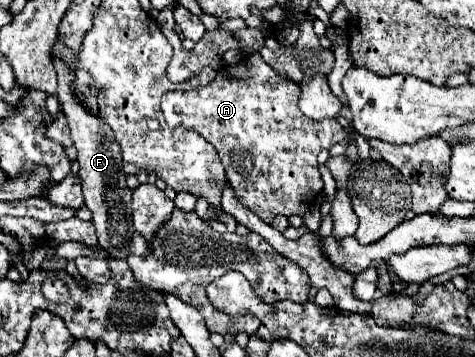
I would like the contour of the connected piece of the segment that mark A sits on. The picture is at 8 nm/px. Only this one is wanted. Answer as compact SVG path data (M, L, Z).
M259 52L251 56L243 56L237 66L221 66L217 70L217 76L211 84L205 84L203 88L191 88L191 90L177 90L167 92L161 100L161 108L167 120L167 126L183 126L201 132L215 150L219 152L219 158L229 184L235 188L237 198L251 208L261 220L271 224L271 220L277 214L283 216L303 216L309 208L309 202L321 194L323 180L317 168L317 154L321 148L331 148L333 144L341 142L341 138L347 138L345 128L335 120L309 120L303 116L303 112L297 106L299 102L299 86L287 78L281 78L263 58Z

